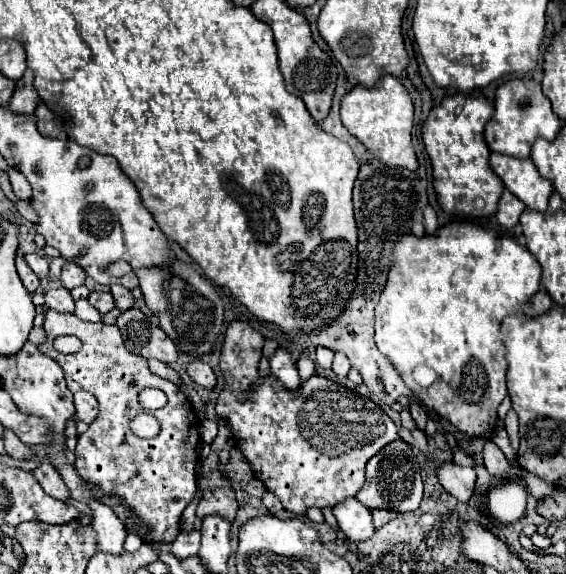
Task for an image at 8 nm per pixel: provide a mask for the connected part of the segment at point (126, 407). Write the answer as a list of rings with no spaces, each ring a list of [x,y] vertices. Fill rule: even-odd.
[[[47,310],[43,328],[49,340],[41,344],[39,350],[63,368],[67,388],[71,392],[87,390],[99,400],[97,420],[77,440],[77,472],[85,480],[99,484],[105,492],[121,496],[131,506],[135,516],[139,516],[139,520],[149,528],[153,540],[173,542],[181,532],[179,518],[197,490],[195,470],[199,462],[197,446],[201,436],[199,418],[195,416],[189,398],[175,384],[153,374],[145,358],[127,352],[117,326],[103,322],[91,324],[79,320],[75,314]],[[63,334],[77,336],[83,342],[81,350],[75,354],[57,352],[53,348],[53,340]],[[147,386],[163,390],[169,402],[155,410],[155,418],[161,422],[161,434],[151,440],[141,440],[129,430],[129,420],[143,410],[139,404],[139,392]]]

